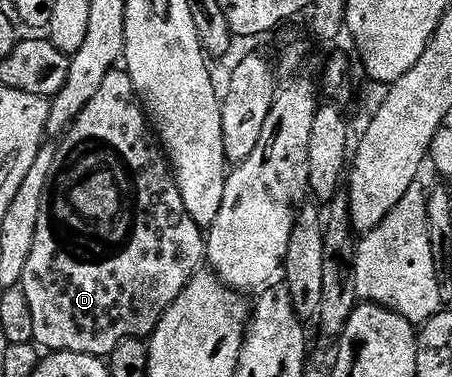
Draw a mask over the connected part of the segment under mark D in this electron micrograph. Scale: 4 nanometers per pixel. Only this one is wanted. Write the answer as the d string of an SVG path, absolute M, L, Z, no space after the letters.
M115 69L108 73L96 97L92 97L92 101L84 105L82 112L65 132L64 139L70 144L63 149L62 155L60 151L56 159L56 169L50 174L44 205L40 209L40 225L36 225L36 245L32 245L32 257L28 257L28 265L24 265L20 290L24 293L24 297L28 297L28 306L32 309L32 333L34 343L39 348L47 347L45 350L50 353L67 351L109 357L116 349L116 345L120 345L125 339L145 340L154 334L164 313L184 293L191 277L198 274L203 266L206 259L206 235L203 228L198 227L196 221L192 221L192 217L188 217L188 209L184 209L178 182L174 180L172 168L163 148L152 134L151 124L141 103L138 102L138 94L135 93L130 76L125 70Z

